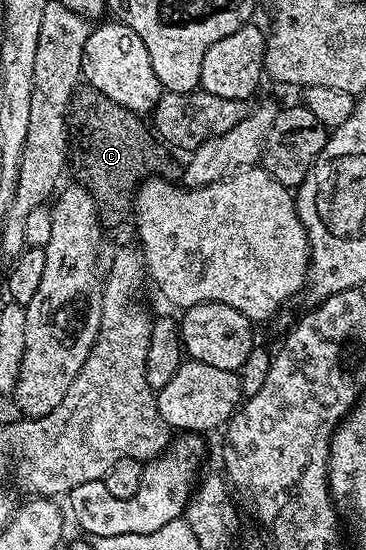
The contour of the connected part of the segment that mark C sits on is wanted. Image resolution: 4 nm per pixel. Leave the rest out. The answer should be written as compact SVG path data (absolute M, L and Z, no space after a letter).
M90 85L76 87L75 96L71 99L71 107L67 110L70 174L72 171L75 174L74 182L84 187L95 199L100 224L107 229L117 226L126 215L128 218L132 214L135 191L141 180L158 172L155 170L163 163L162 157L159 156L160 144L153 138L148 124L146 127L139 119L142 118L136 112L117 105L117 101L113 101L113 97L105 97L105 93L101 93L101 89Z

